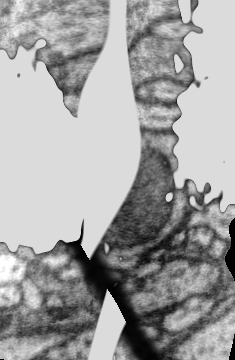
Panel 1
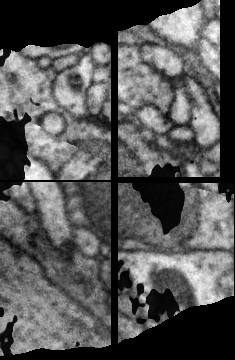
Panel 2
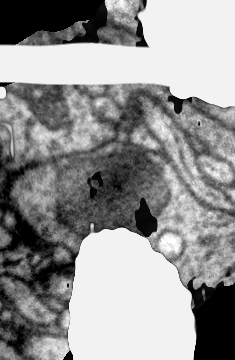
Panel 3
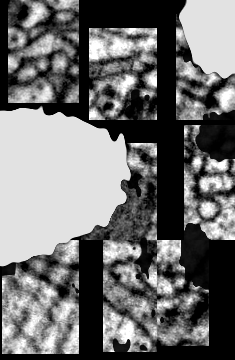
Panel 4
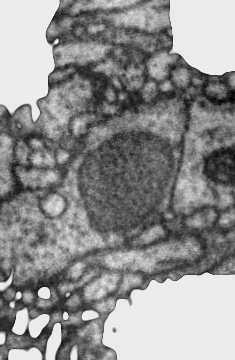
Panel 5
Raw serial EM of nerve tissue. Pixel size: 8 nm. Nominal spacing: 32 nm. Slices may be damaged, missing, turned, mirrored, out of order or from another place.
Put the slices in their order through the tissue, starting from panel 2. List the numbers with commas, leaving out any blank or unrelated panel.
2, 1, 3, 5, 4

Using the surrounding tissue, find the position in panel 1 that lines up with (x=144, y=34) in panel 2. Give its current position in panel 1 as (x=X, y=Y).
(x=216, y=309)

